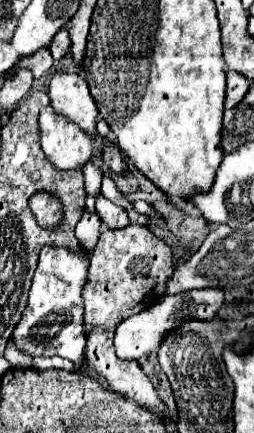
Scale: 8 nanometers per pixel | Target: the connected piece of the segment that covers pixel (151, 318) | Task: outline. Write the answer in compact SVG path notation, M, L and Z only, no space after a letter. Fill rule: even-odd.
M194 289L194 291L184 291L184 293L178 293L178 295L164 295L152 307L124 319L116 327L116 335L114 335L116 355L120 359L138 361L138 359L154 353L158 349L162 337L168 331L180 327L182 321L188 321L188 319L212 319L222 303L224 303L224 291L222 289Z

